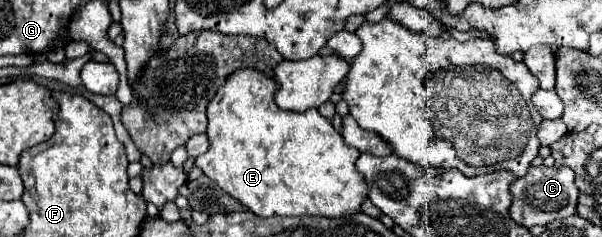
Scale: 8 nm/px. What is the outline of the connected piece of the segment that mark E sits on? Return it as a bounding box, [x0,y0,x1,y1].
[196,69,368,217]

